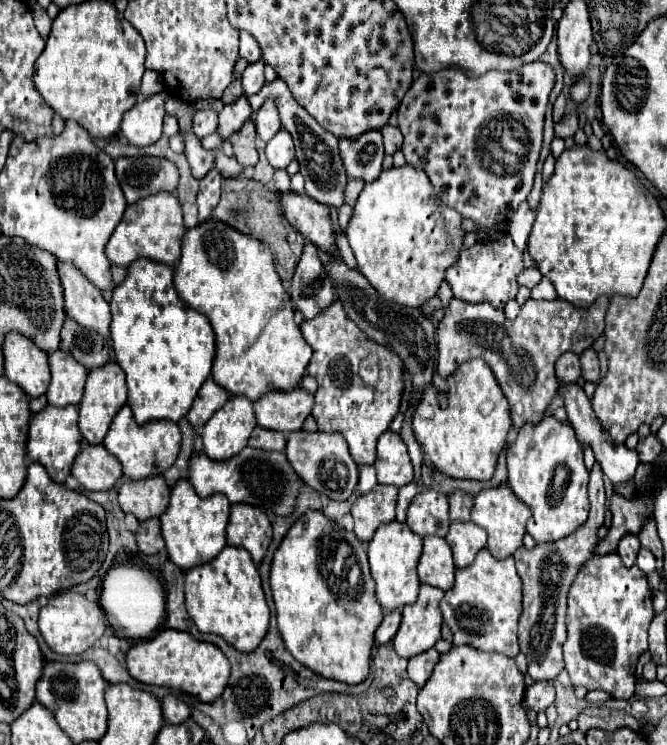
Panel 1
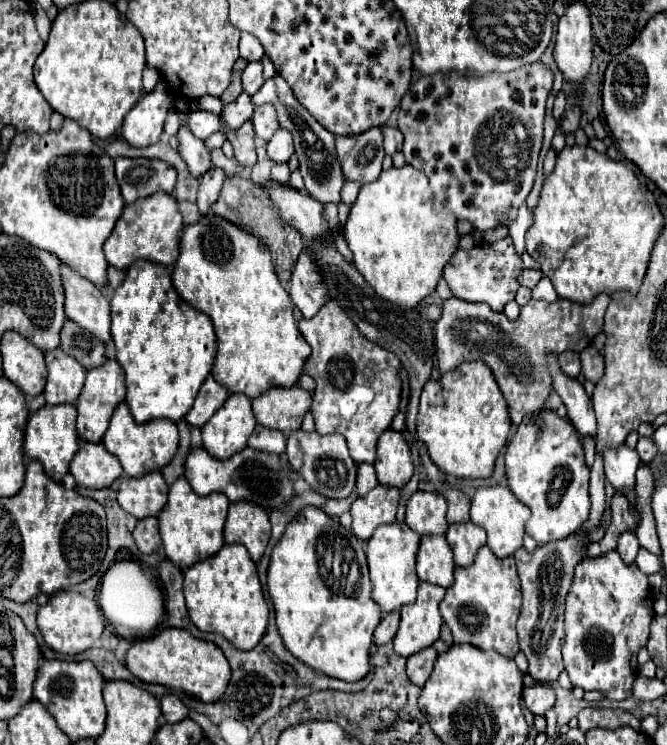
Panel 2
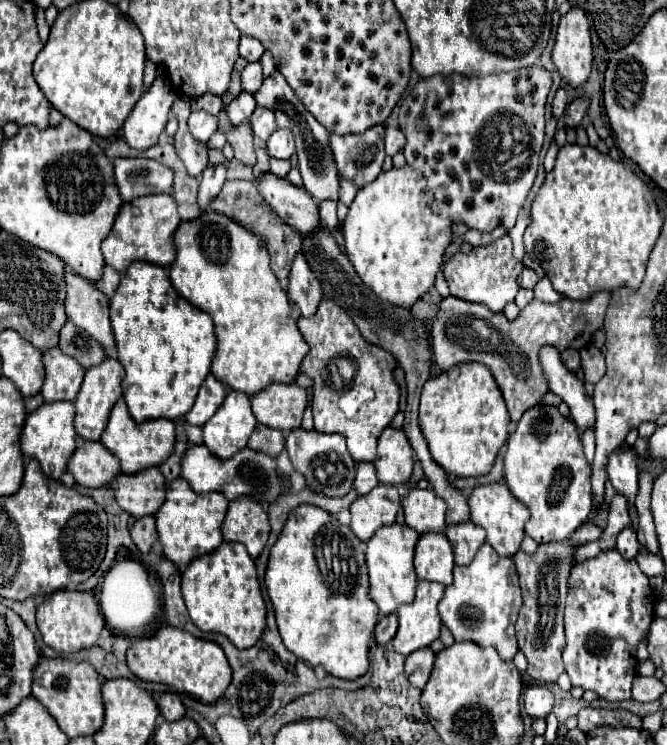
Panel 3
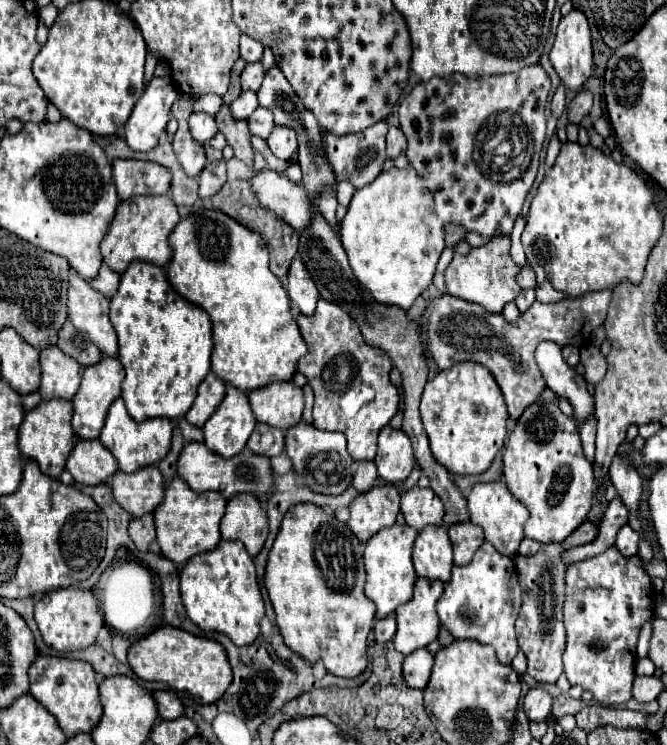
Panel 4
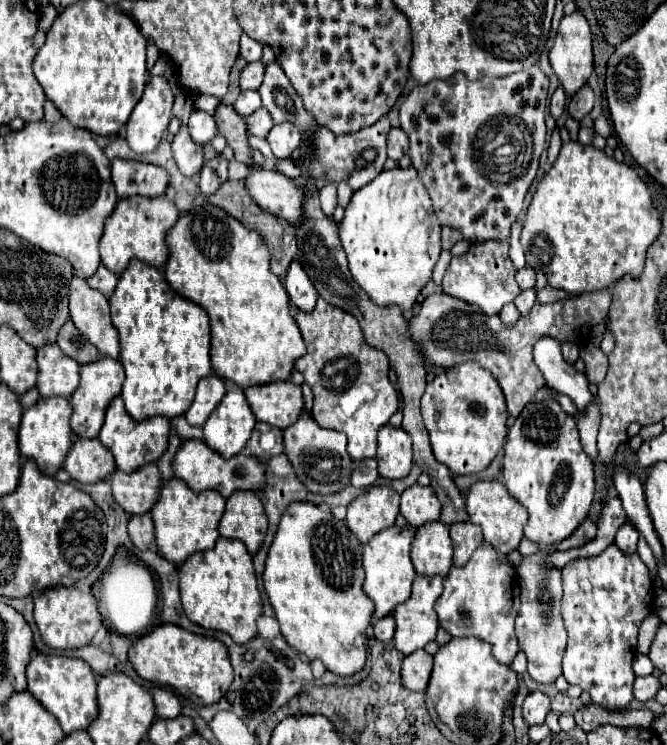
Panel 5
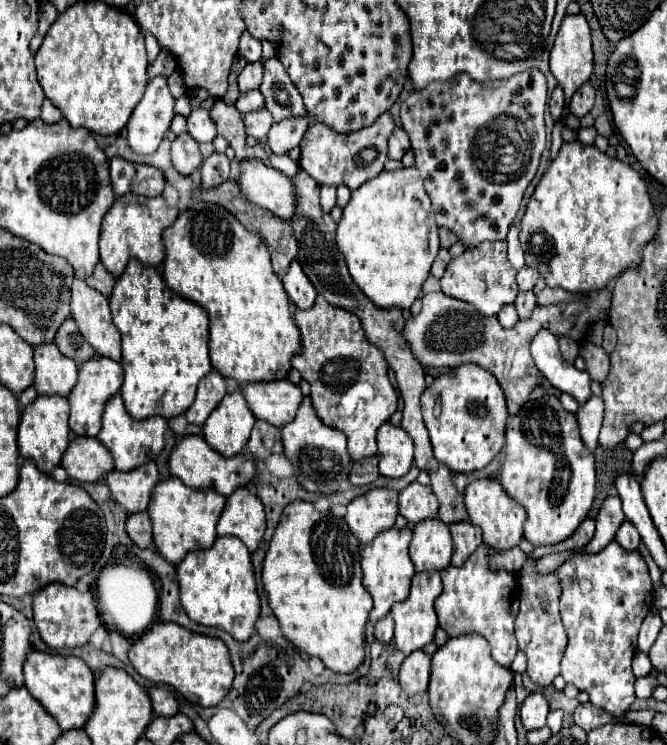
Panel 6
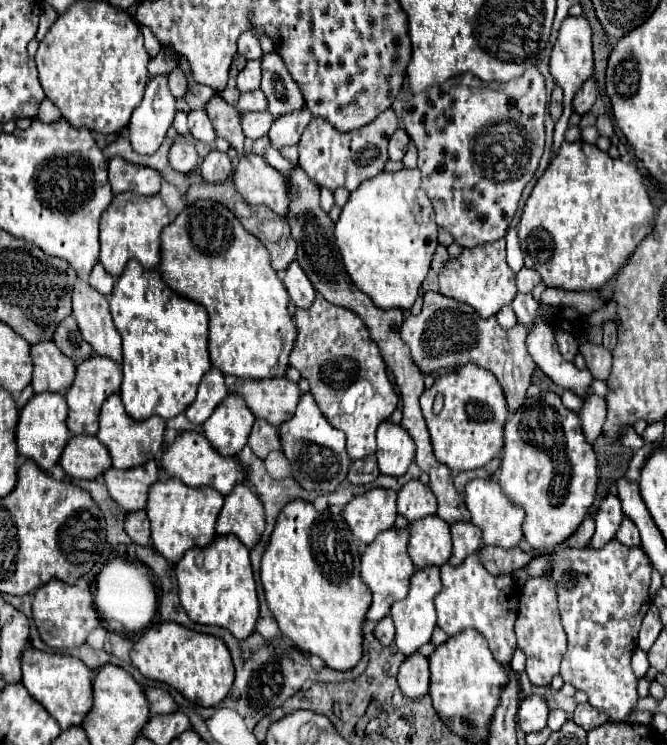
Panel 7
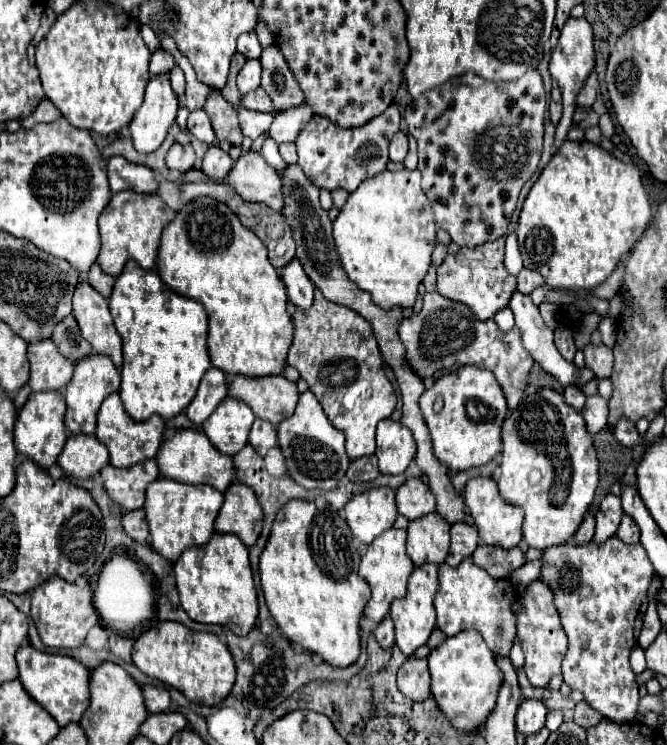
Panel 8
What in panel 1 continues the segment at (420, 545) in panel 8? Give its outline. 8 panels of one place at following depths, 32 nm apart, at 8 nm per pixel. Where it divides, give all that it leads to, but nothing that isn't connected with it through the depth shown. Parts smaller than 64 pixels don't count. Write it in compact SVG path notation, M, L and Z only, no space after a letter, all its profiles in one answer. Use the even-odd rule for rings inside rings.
M426 536L424 538L424 552L418 564L418 576L422 584L436 586L440 590L448 590L454 584L454 562L452 550L448 548L446 540L440 536Z

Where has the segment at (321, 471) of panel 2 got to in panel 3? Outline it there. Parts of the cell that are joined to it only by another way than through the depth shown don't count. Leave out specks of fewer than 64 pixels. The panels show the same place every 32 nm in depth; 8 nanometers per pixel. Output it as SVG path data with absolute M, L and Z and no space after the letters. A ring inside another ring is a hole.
M292 430L286 438L286 452L290 456L290 462L296 472L300 472L306 478L306 484L324 496L340 498L346 496L354 486L354 460L348 454L346 440L340 434L320 434L316 430Z

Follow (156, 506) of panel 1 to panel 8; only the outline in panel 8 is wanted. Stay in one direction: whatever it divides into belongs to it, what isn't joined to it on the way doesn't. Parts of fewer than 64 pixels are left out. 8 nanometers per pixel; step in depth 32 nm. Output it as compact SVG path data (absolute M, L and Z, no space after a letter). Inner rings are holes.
M146 460L134 468L114 468L112 464L100 472L108 496L124 510L138 510L146 500L146 486L158 478L156 460Z

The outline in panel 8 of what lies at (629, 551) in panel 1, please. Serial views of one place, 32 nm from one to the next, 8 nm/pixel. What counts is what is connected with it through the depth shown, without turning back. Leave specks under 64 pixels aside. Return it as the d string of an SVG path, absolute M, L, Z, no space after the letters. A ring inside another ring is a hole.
M622 516L622 524L616 532L616 536L624 542L624 544L638 544L640 542L640 530L636 528L636 524L632 524L630 516Z

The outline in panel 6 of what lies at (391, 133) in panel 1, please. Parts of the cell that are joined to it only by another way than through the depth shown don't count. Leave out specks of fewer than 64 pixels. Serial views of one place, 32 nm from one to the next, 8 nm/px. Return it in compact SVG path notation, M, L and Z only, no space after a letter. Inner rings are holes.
M394 128L390 140L388 140L388 158L392 160L402 160L402 156L406 154L406 150L410 148L410 140L408 134L402 128Z

